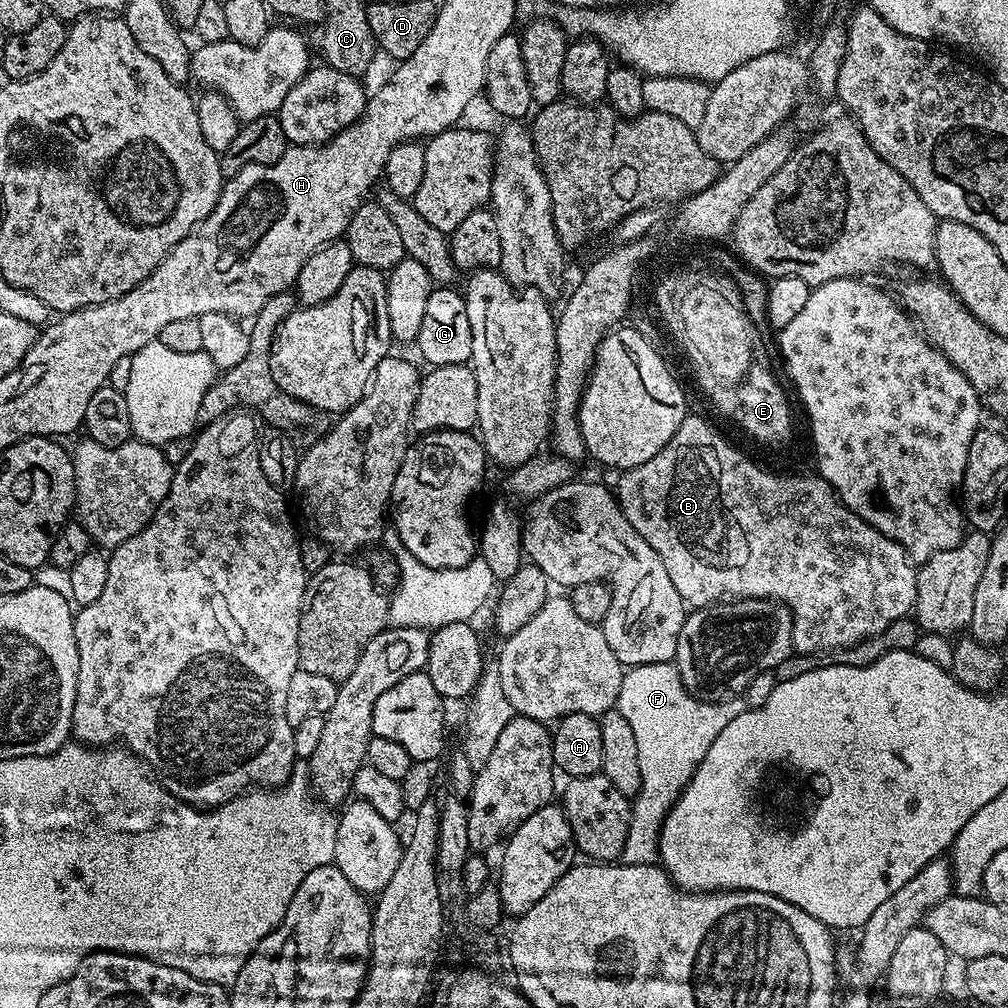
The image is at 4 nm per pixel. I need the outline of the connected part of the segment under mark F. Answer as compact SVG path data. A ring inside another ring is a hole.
M675 663L638 664L629 667L622 678L622 690L616 699L616 708L630 722L630 730L634 730L634 738L638 742L638 766L642 770L642 786L640 792L631 801L632 821L626 838L626 846L622 850L620 860L625 864L656 864L660 855L660 829L668 816L668 811L675 806L684 793L684 788L692 780L700 763L706 758L710 746L714 746L714 738L738 718L738 714L748 711L748 701L744 698L735 700L719 700L712 704L709 700L696 700L684 689Z

